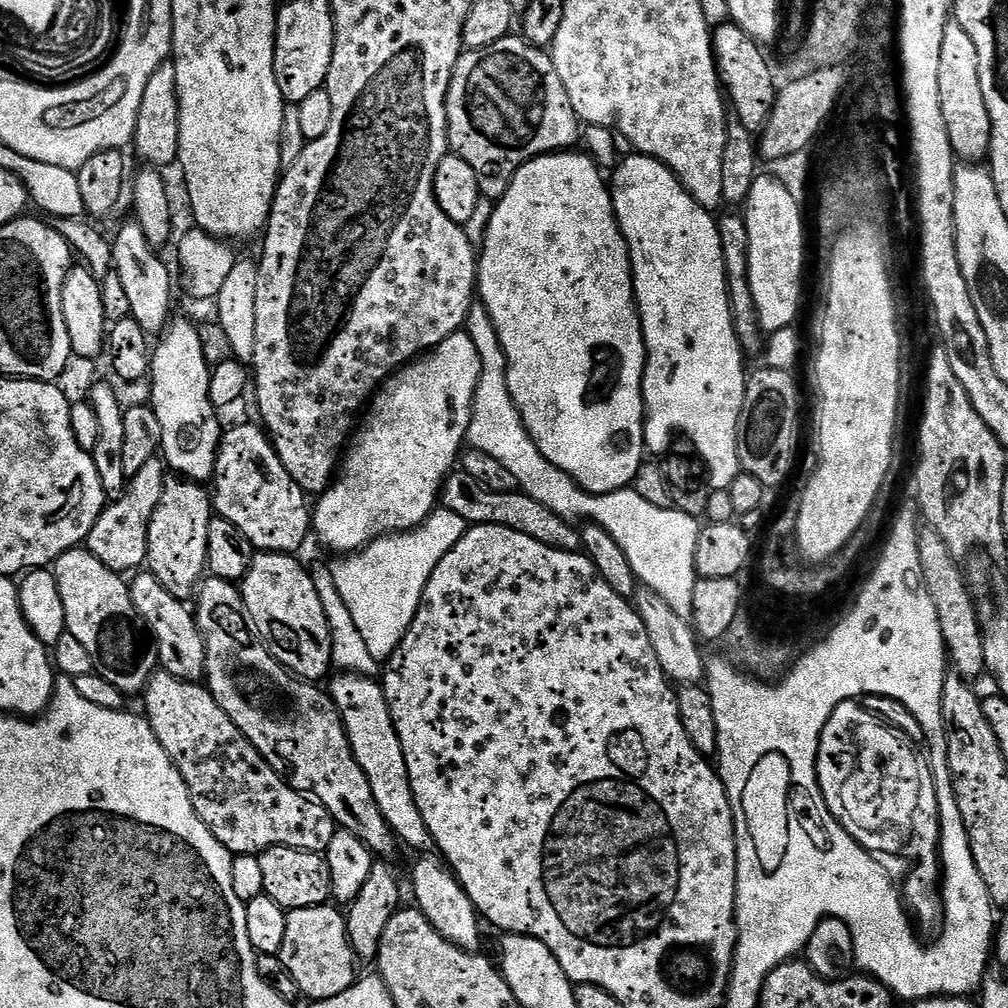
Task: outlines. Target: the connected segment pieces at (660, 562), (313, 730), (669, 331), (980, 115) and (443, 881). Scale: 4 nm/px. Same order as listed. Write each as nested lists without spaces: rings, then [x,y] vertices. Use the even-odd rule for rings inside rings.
[[[476,302],[468,311],[466,331],[469,338],[478,346],[482,362],[480,381],[472,399],[472,421],[466,437],[471,447],[498,458],[510,474],[514,474],[519,491],[526,493],[534,502],[542,502],[549,510],[554,510],[562,519],[569,522],[591,521],[602,527],[622,546],[637,581],[643,587],[662,594],[674,614],[691,617],[694,602],[694,586],[698,579],[694,566],[694,550],[698,542],[702,524],[697,517],[679,512],[675,506],[659,508],[650,506],[642,494],[631,487],[620,488],[616,492],[607,492],[595,496],[584,488],[579,488],[558,466],[554,466],[538,450],[532,436],[520,421],[520,411],[514,406],[508,389],[508,363],[502,342],[492,325],[492,319],[483,304]]]
[[[205,579],[194,596],[194,615],[206,646],[206,687],[218,706],[226,710],[230,722],[242,730],[247,740],[260,751],[264,761],[279,776],[285,777],[293,790],[318,800],[343,831],[357,836],[377,857],[388,858],[398,848],[396,835],[386,818],[382,818],[378,802],[374,802],[370,782],[366,782],[366,774],[362,774],[362,766],[358,766],[354,758],[344,723],[331,695],[315,683],[293,676],[269,654],[268,647],[250,627],[241,589],[233,581]]]
[[[633,154],[623,157],[617,163],[610,176],[610,191],[612,193],[612,205],[616,211],[616,220],[620,223],[620,232],[628,243],[628,256],[632,259],[632,289],[636,291],[636,310],[640,313],[640,325],[644,331],[644,447],[649,453],[669,451],[668,443],[672,440],[672,431],[685,432],[692,439],[694,447],[700,451],[699,459],[702,461],[713,489],[727,488],[734,482],[734,478],[740,475],[742,469],[740,459],[736,453],[738,442],[738,422],[742,414],[742,402],[744,401],[744,385],[746,383],[746,371],[744,372],[744,360],[746,353],[740,348],[738,334],[734,330],[732,321],[732,303],[728,300],[728,279],[724,269],[722,258],[722,242],[716,229],[718,220],[709,209],[695,200],[680,184],[680,180],[661,160],[653,156]]]
[[[954,18],[949,19],[942,38],[942,58],[938,65],[938,98],[942,98],[942,118],[946,118],[953,152],[964,162],[983,161],[990,146],[992,123],[990,110],[986,110],[986,98],[982,98],[982,78],[978,78],[978,49],[970,39],[970,34],[966,34],[966,30],[962,30],[962,26]]]
[[[424,854],[412,868],[412,892],[416,895],[415,907],[444,938],[467,952],[480,952],[480,924],[482,917],[470,902],[466,890],[456,879],[456,873],[443,859]]]

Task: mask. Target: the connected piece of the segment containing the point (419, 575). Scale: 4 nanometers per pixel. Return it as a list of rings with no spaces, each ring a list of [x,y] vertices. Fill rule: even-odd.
[[[440,506],[416,528],[411,528],[408,532],[385,534],[379,540],[373,540],[363,551],[344,554],[333,559],[336,561],[331,561],[334,586],[338,586],[338,594],[342,594],[342,602],[346,602],[346,607],[350,609],[350,615],[354,618],[354,623],[358,625],[358,631],[362,633],[362,639],[375,660],[386,662],[398,650],[402,638],[414,622],[416,611],[422,602],[426,582],[430,582],[432,572],[438,566],[438,562],[446,558],[446,554],[460,541],[465,531],[464,519]]]

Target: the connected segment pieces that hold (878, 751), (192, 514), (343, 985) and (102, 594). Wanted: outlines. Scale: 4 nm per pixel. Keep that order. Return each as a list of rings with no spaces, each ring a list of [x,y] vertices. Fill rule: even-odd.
[[[847,700],[845,704],[839,704],[834,710],[834,714],[826,722],[824,733],[820,735],[820,749],[816,755],[816,777],[820,783],[820,789],[824,795],[826,806],[830,810],[830,814],[834,814],[834,818],[841,826],[846,829],[852,837],[858,841],[863,848],[868,849],[873,854],[881,854],[880,852],[889,852],[890,855],[905,856],[908,860],[916,860],[916,869],[908,876],[908,881],[902,884],[902,896],[906,901],[907,907],[910,909],[911,915],[917,921],[921,920],[928,928],[933,930],[939,929],[944,923],[944,898],[942,895],[942,861],[938,855],[940,850],[940,817],[938,815],[940,807],[936,801],[936,776],[934,772],[928,769],[928,764],[924,760],[920,760],[920,756],[915,752],[913,741],[909,740],[904,733],[900,732],[892,724],[881,718],[874,711],[863,708],[863,703],[856,700]]]
[[[183,478],[165,479],[164,489],[162,490],[162,498],[158,498],[158,506],[154,510],[154,518],[150,518],[150,526],[148,527],[148,558],[146,561],[147,571],[154,574],[154,578],[158,578],[158,582],[162,582],[162,586],[166,586],[166,590],[170,590],[170,594],[174,594],[178,599],[188,602],[193,599],[194,593],[197,591],[198,585],[205,579],[206,569],[208,567],[208,555],[206,554],[206,534],[210,534],[210,522],[214,519],[214,500],[203,483],[195,480],[185,480]]]
[[[319,904],[313,908],[293,908],[286,918],[286,938],[282,938],[282,950],[278,954],[282,966],[298,982],[301,997],[309,996],[312,1002],[334,998],[352,987],[358,979],[358,961],[352,952],[352,943],[348,941],[348,926],[346,916],[339,907]]]
[[[84,546],[66,550],[56,560],[54,575],[64,607],[65,629],[86,646],[90,658],[94,658],[95,672],[126,694],[143,693],[160,659],[156,639],[130,598],[129,581],[98,562]]]

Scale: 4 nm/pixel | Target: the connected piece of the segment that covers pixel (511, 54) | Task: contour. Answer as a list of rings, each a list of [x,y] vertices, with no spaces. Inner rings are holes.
[[[516,34],[503,36],[494,46],[461,51],[450,78],[446,118],[449,149],[470,162],[478,178],[481,197],[493,202],[503,198],[513,174],[525,162],[537,156],[575,149],[582,136],[582,121],[574,106],[570,106],[570,94],[566,94],[566,86],[562,86],[562,78],[558,78],[558,70],[554,70],[551,55]]]

